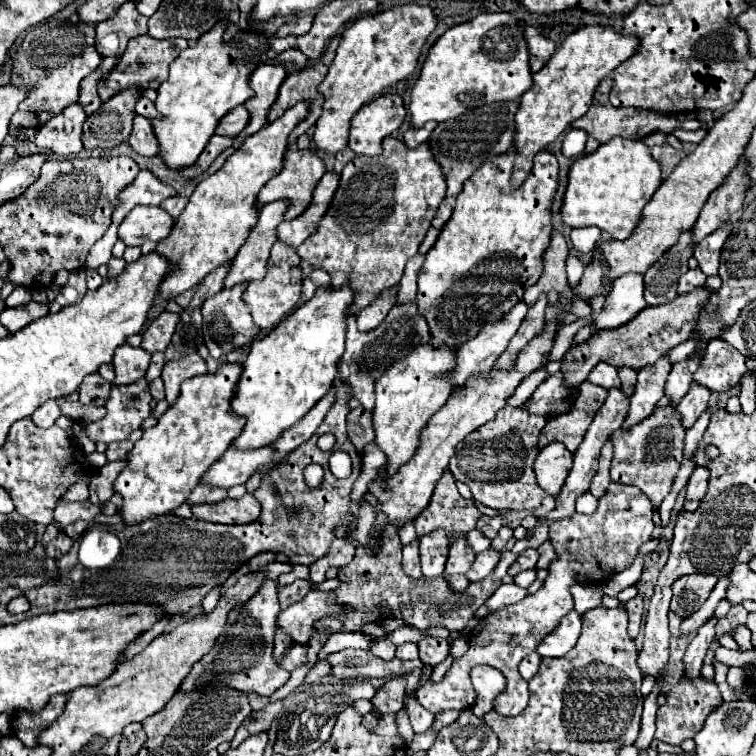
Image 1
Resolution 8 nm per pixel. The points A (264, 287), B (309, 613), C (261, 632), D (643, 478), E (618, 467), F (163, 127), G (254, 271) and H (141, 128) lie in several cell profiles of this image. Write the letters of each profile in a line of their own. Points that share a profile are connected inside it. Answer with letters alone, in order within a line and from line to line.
A
B
C
D E
F
G
H

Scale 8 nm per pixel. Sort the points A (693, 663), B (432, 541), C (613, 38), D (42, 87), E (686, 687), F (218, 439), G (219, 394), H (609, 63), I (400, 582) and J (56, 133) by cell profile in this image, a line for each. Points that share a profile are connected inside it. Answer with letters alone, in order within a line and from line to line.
A
B
C H
D
E
F G
I
J

